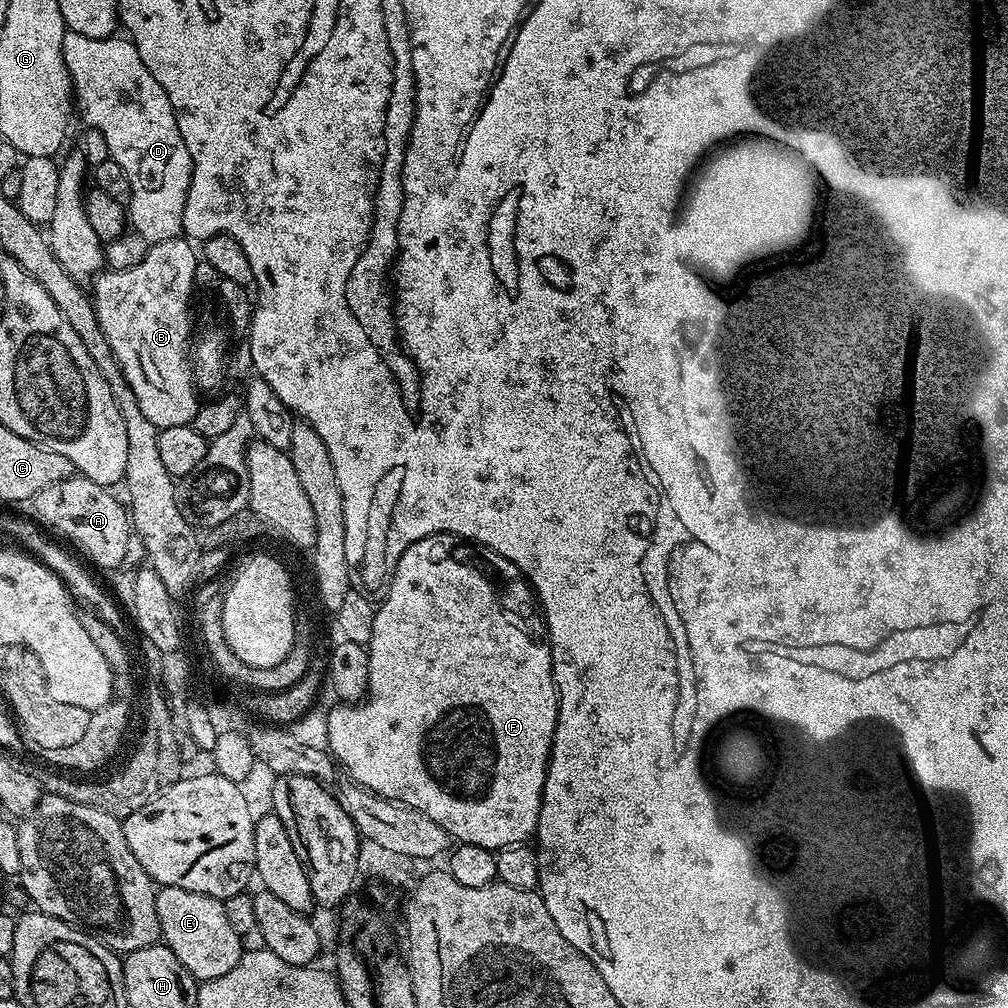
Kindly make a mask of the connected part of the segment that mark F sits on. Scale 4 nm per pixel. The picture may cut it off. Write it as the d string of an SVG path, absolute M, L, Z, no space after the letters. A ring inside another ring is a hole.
M436 532L433 536L416 540L398 558L396 568L391 572L388 593L380 600L372 618L372 633L366 646L370 662L368 694L355 704L337 703L337 708L328 716L327 751L343 771L344 768L348 771L347 779L351 783L360 784L385 800L395 800L397 804L418 810L426 814L426 818L434 818L434 822L438 822L453 841L493 850L522 844L535 837L548 773L548 757L552 754L552 739L560 718L560 702L556 698L556 683L552 677L548 625L528 581L517 578L519 576L518 566L506 558L496 552L481 550L475 543L450 532Z

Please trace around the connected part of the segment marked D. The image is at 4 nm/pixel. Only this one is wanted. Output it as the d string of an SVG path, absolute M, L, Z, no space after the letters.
M65 31L62 38L62 56L69 76L72 77L74 104L81 116L108 147L107 155L121 166L130 182L130 202L127 206L128 219L135 235L146 238L149 245L161 244L177 239L184 230L186 198L192 181L192 159L186 142L178 130L176 111L170 106L166 90L146 70L146 62L138 54L131 39L111 38L99 40L86 38L83 34Z

